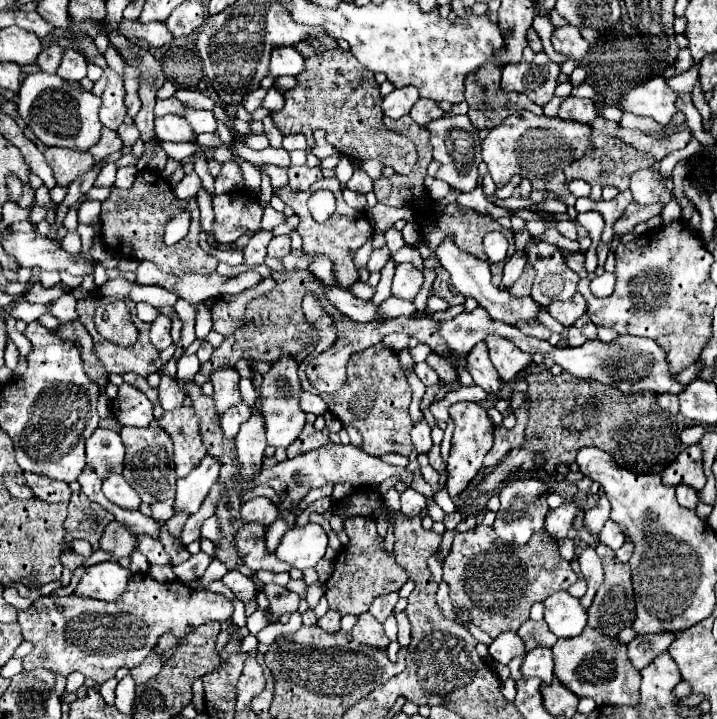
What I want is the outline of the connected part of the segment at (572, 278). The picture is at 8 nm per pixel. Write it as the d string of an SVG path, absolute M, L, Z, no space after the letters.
M530 240L526 246L526 258L536 270L532 300L542 306L550 306L554 300L570 300L576 294L578 274L568 268L556 246Z

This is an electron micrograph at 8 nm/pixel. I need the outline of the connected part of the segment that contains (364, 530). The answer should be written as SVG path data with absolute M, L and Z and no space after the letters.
M354 516L347 518L344 523L345 531L349 537L346 550L340 552L334 572L326 582L326 598L330 608L338 610L342 616L346 614L362 614L370 608L372 600L390 592L398 592L404 582L408 580L406 570L396 562L394 554L384 550L384 538L378 538L376 522L372 518Z

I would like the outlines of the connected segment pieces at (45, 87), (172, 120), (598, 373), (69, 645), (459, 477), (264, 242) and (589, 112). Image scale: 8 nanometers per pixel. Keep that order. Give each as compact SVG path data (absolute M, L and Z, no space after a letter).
M46 72L30 74L24 78L22 88L18 92L20 118L28 124L34 136L46 146L88 152L100 140L102 124L98 120L98 110L100 110L98 96L86 92L80 84L60 80L60 76L56 74Z
M167 114L155 119L154 131L156 137L164 142L192 142L192 128L184 118Z
M620 336L614 342L596 342L592 344L590 340L584 342L580 348L572 348L576 354L574 366L572 366L572 352L568 348L554 348L550 354L542 354L544 358L552 358L556 364L560 364L566 372L578 376L578 378L594 378L600 380L602 384L608 386L618 386L622 392L640 392L640 390L652 390L656 394L680 394L686 384L680 384L676 376L670 372L668 360L664 350L648 338L638 338L638 336Z
M134 574L128 580L124 594L116 602L88 600L88 598L72 596L72 594L70 596L43 596L30 608L18 611L18 624L22 628L22 634L26 640L34 644L34 650L24 658L24 670L42 666L62 676L68 676L72 672L82 672L94 682L104 684L108 678L114 678L118 668L134 668L136 664L140 664L144 656L158 644L158 638L164 632L172 632L176 638L184 638L190 630L194 630L200 624L206 624L210 620L226 622L230 620L230 616L232 616L232 602L226 600L224 596L212 594L212 592L196 592L196 590L190 590L182 582L160 584L152 580L148 574Z
M456 402L450 406L450 418L454 420L454 436L452 436L452 448L448 456L448 484L446 490L450 498L456 498L460 492L466 490L466 486L472 482L472 478L480 472L482 468L482 458L488 454L488 444L492 448L492 432L494 424L490 422L486 410L478 406L476 402Z
M260 230L260 232L256 232L252 238L250 238L250 242L248 242L248 246L244 248L244 262L246 264L254 264L254 262L264 262L264 258L266 258L266 246L268 246L268 242L272 240L272 230Z
M568 96L560 104L558 118L580 122L580 124L590 124L596 118L594 102L590 98L574 98L574 96Z

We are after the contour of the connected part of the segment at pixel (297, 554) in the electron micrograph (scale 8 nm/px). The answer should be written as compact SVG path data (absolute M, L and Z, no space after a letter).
M306 524L306 526L296 526L286 532L282 538L276 556L292 568L306 570L310 566L316 566L328 548L328 534L322 530L318 524Z

